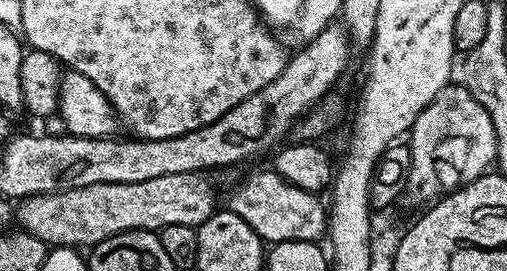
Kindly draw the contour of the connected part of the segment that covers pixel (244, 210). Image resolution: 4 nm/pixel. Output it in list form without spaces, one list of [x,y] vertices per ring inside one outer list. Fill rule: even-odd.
[[[275,169],[268,171],[256,171],[232,196],[226,203],[227,210],[238,213],[238,217],[242,217],[242,221],[246,221],[250,225],[250,229],[254,229],[254,233],[258,233],[258,237],[264,240],[265,244],[275,245],[282,241],[310,241],[315,243],[325,238],[328,230],[329,212],[326,210],[324,203],[319,194],[306,189],[298,189],[298,185],[290,185],[290,181],[286,181],[281,177]]]

